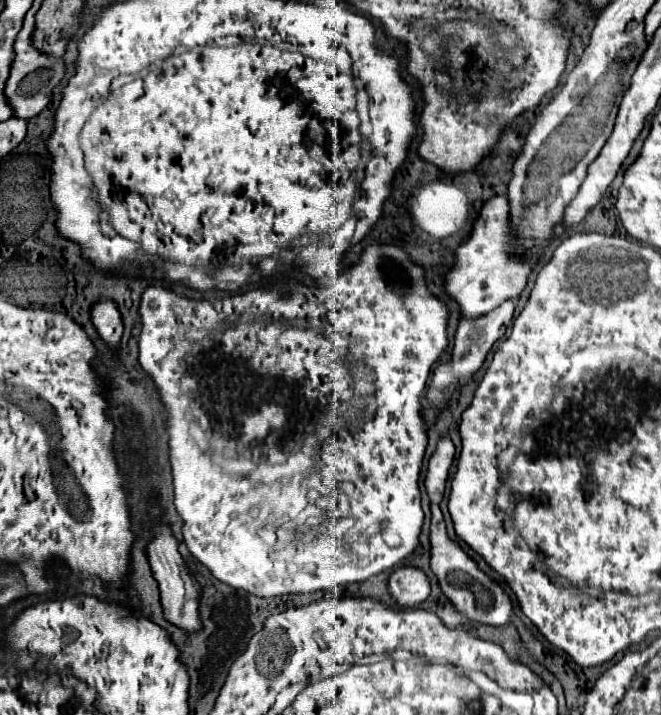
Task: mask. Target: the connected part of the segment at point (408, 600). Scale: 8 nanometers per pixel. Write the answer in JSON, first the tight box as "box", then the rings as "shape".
{"box":[388,567,430,607],"shape":[[[400,567],[388,577],[388,593],[400,607],[414,607],[430,595],[430,583],[420,569]]]}

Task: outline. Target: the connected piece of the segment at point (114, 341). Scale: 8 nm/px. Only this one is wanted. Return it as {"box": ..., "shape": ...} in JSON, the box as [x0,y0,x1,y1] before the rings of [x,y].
{"box":[92,301,122,347],"shape":[[[102,301],[92,307],[92,323],[108,345],[118,347],[122,337],[122,319],[112,301]]]}

